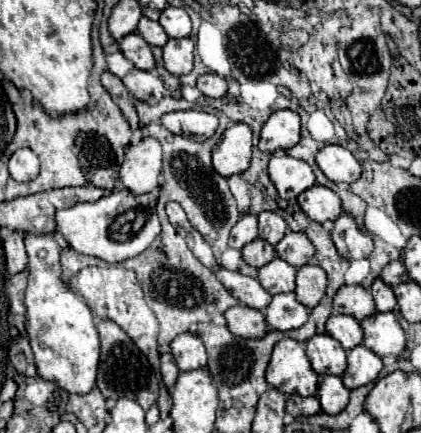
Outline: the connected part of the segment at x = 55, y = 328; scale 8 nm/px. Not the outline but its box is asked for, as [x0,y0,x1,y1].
[25,233,99,395]

